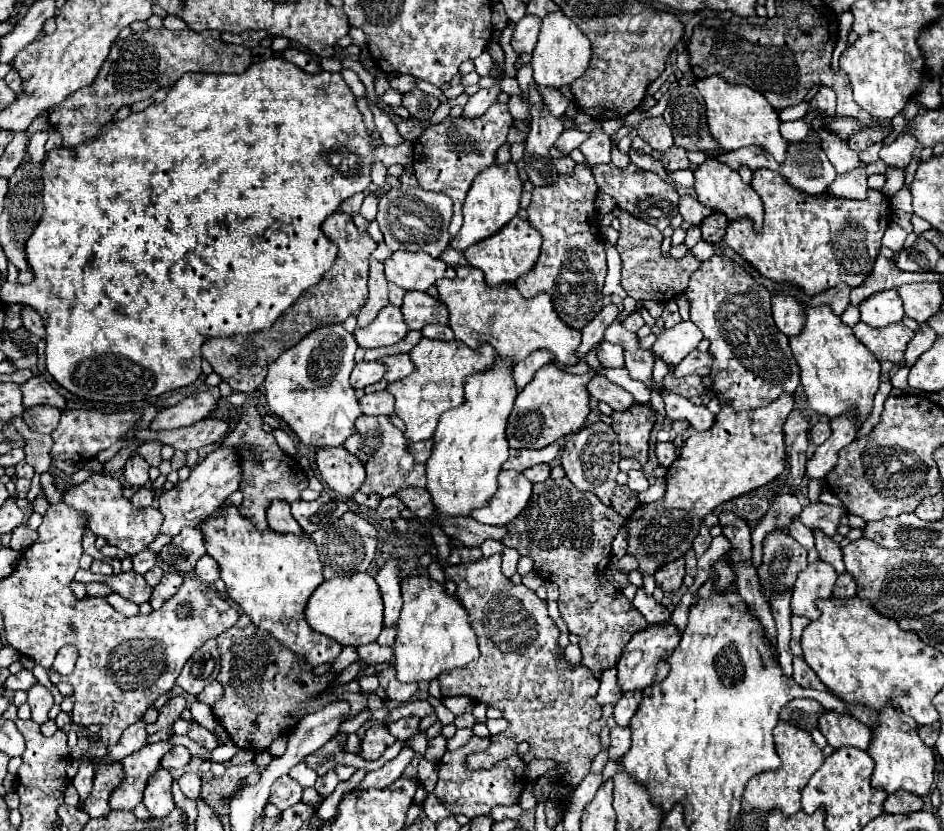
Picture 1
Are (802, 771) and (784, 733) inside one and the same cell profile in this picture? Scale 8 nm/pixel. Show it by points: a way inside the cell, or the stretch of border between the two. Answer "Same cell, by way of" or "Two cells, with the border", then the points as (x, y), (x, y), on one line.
Same cell, by way of (791, 753)

